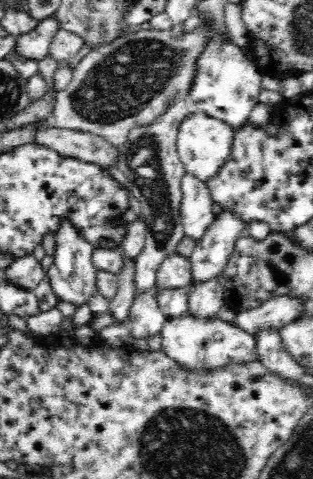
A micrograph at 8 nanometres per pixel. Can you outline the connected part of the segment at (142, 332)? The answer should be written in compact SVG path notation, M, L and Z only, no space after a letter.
M154 289L134 299L127 324L136 339L150 339L161 332L166 318L159 309Z

